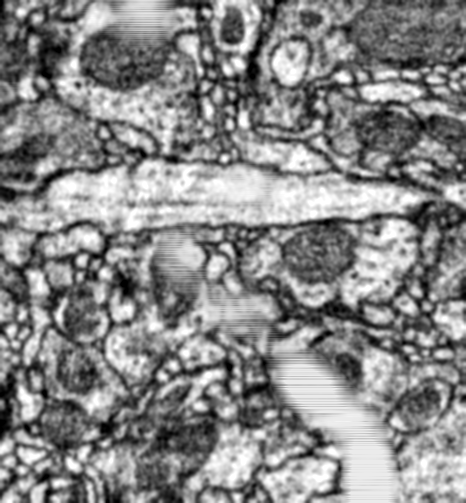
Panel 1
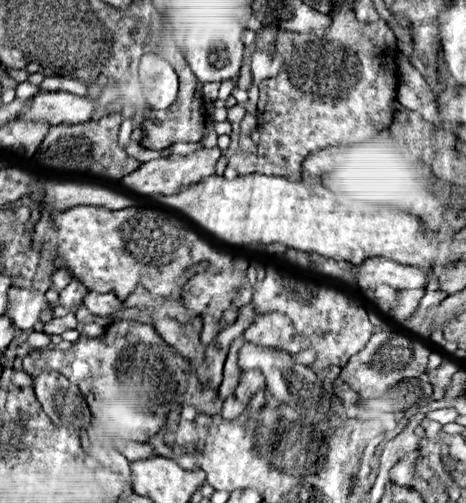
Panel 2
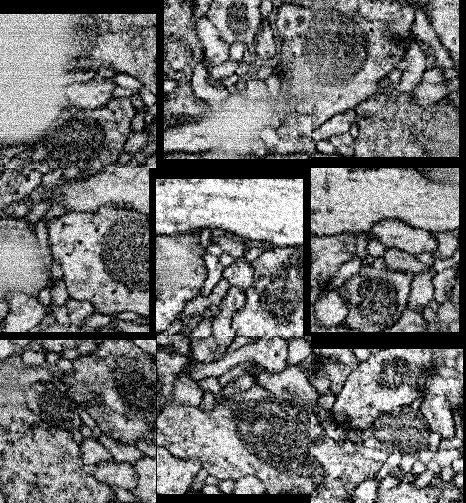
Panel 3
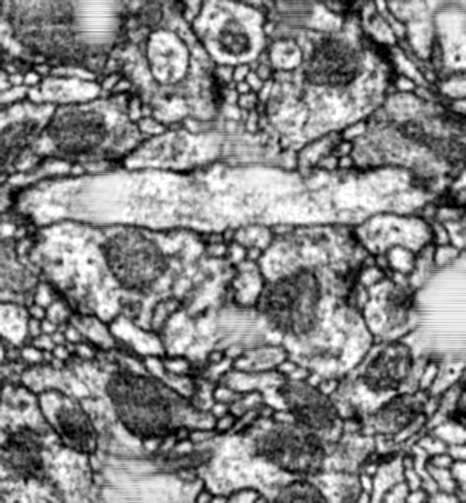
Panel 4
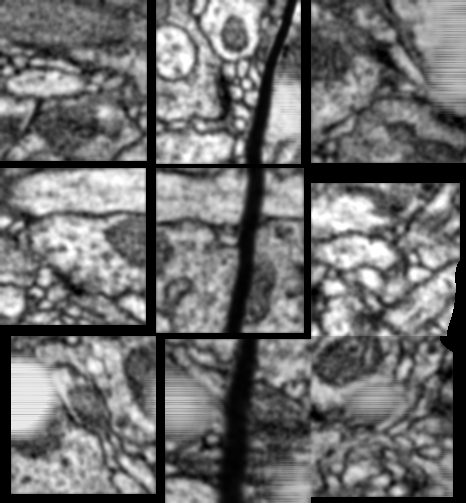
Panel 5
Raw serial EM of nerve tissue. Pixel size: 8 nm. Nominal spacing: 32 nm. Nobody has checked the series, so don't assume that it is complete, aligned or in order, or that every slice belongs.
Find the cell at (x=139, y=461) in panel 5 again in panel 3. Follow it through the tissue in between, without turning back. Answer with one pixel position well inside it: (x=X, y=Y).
(x=93, y=452)

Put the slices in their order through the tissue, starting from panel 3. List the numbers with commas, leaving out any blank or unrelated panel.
3, 1, 2, 4, 5

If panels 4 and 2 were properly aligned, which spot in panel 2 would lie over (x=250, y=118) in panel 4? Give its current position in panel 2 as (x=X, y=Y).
(x=242, y=131)

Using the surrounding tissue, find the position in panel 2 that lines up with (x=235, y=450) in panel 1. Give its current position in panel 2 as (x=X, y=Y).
(x=224, y=448)

